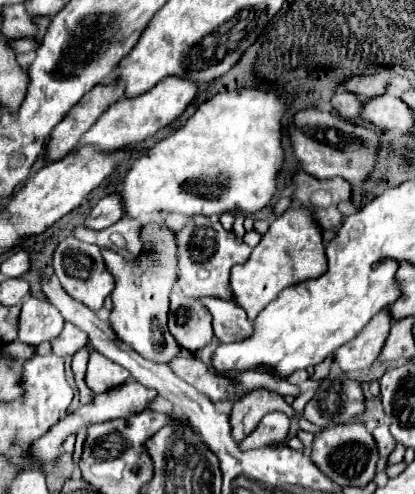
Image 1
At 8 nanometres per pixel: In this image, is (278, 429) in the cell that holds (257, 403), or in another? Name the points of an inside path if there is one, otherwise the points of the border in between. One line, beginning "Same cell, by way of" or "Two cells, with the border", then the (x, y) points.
Two cells, with the border (239, 444), (254, 431), (262, 417), (268, 413), (278, 410), (284, 412), (289, 417), (289, 420), (291, 420)

